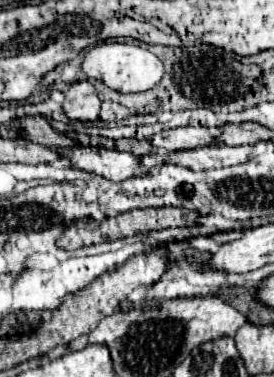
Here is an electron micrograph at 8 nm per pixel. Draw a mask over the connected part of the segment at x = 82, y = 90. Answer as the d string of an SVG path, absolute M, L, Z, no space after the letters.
M90 81L72 83L66 91L64 113L76 121L96 121L100 113L100 99Z

